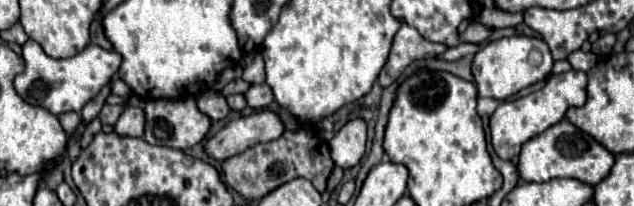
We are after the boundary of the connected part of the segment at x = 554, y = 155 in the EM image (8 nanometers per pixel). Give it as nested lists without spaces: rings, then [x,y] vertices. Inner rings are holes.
[[[563,119],[523,145],[519,155],[519,173],[521,179],[535,183],[549,181],[555,177],[573,177],[583,183],[597,185],[597,181],[603,181],[609,175],[613,161],[615,155],[611,151],[607,151],[601,143],[597,143],[589,133],[577,129],[571,121]]]

